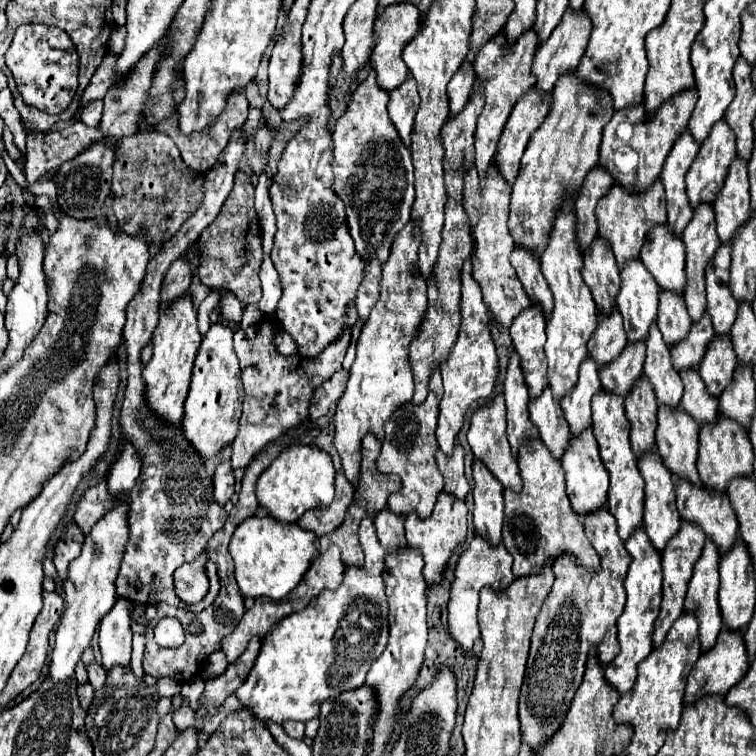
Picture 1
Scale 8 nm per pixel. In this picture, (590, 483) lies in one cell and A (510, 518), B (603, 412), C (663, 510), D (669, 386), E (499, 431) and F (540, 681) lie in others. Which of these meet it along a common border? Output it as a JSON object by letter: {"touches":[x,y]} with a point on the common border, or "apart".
{"A":{"touches":[566,492]},"B":{"touches":[603,465]},"C":"apart","D":"apart","E":"apart","F":{"touches":[593,511]}}

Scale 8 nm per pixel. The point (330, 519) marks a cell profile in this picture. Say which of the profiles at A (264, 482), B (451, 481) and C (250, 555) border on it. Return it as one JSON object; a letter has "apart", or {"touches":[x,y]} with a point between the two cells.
{"A":{"touches":[322,507]},"B":"apart","C":{"touches":[306,529]}}

